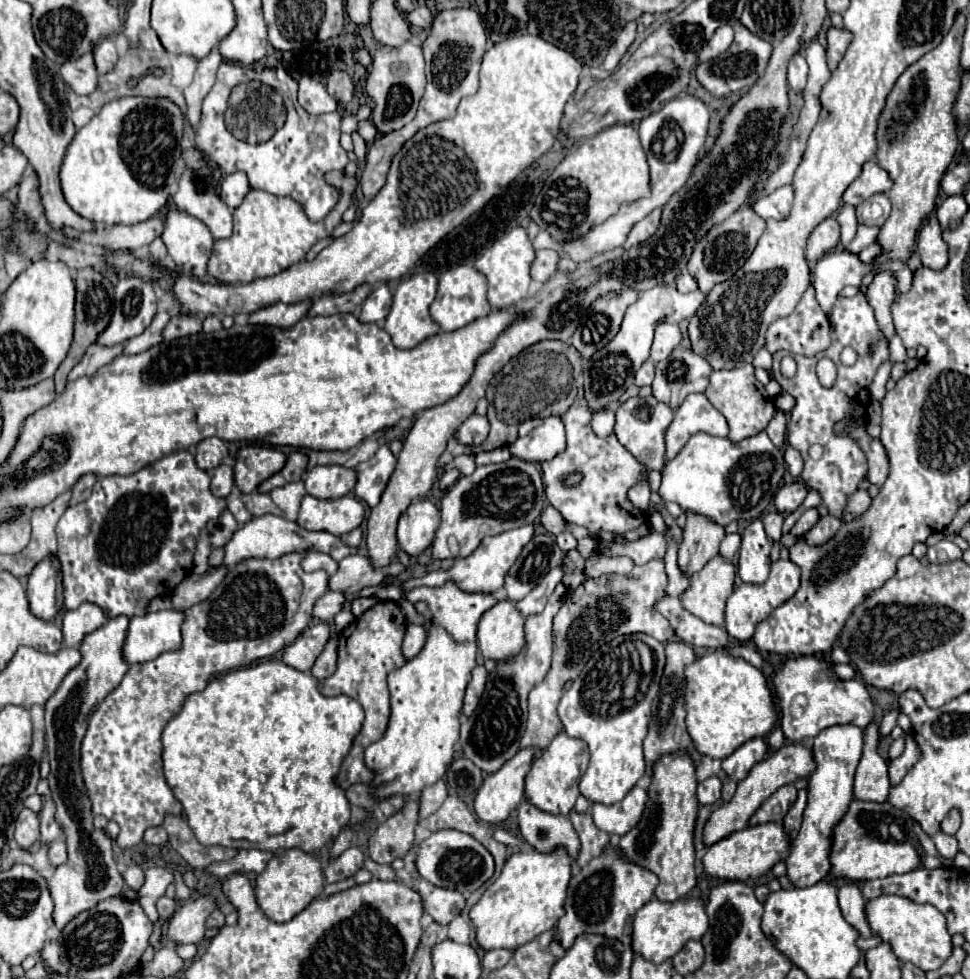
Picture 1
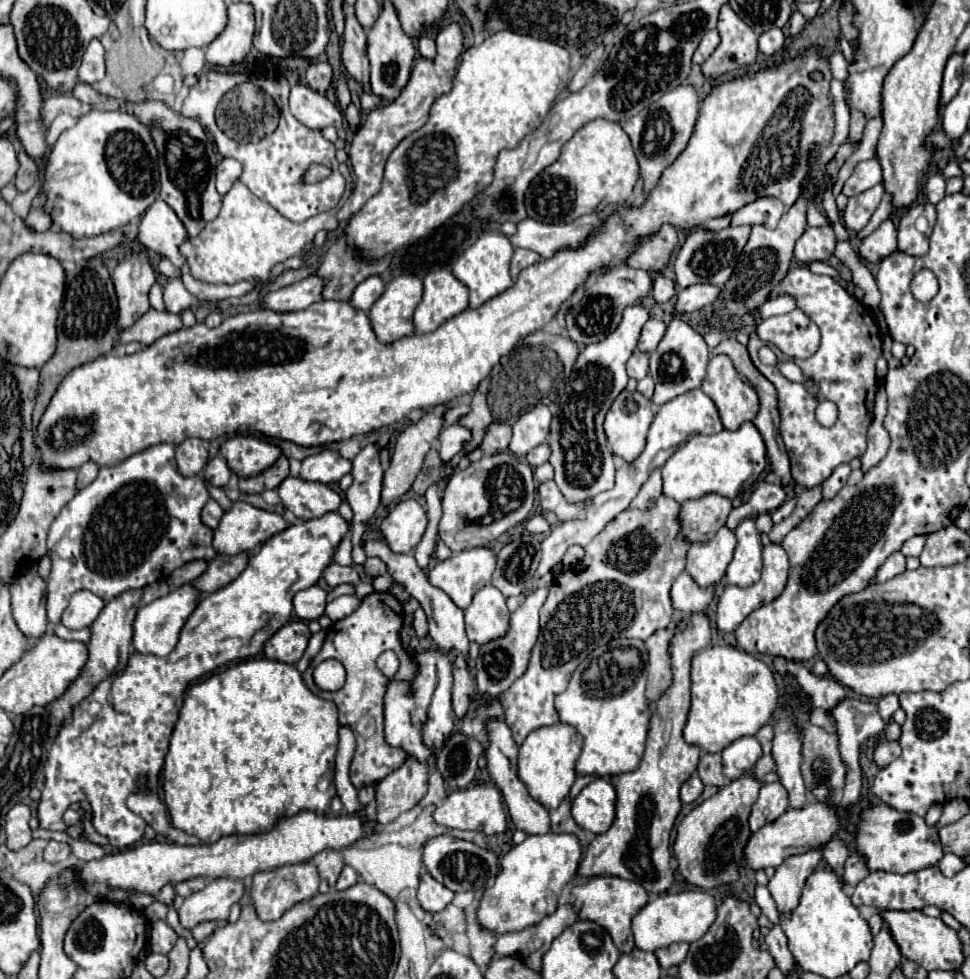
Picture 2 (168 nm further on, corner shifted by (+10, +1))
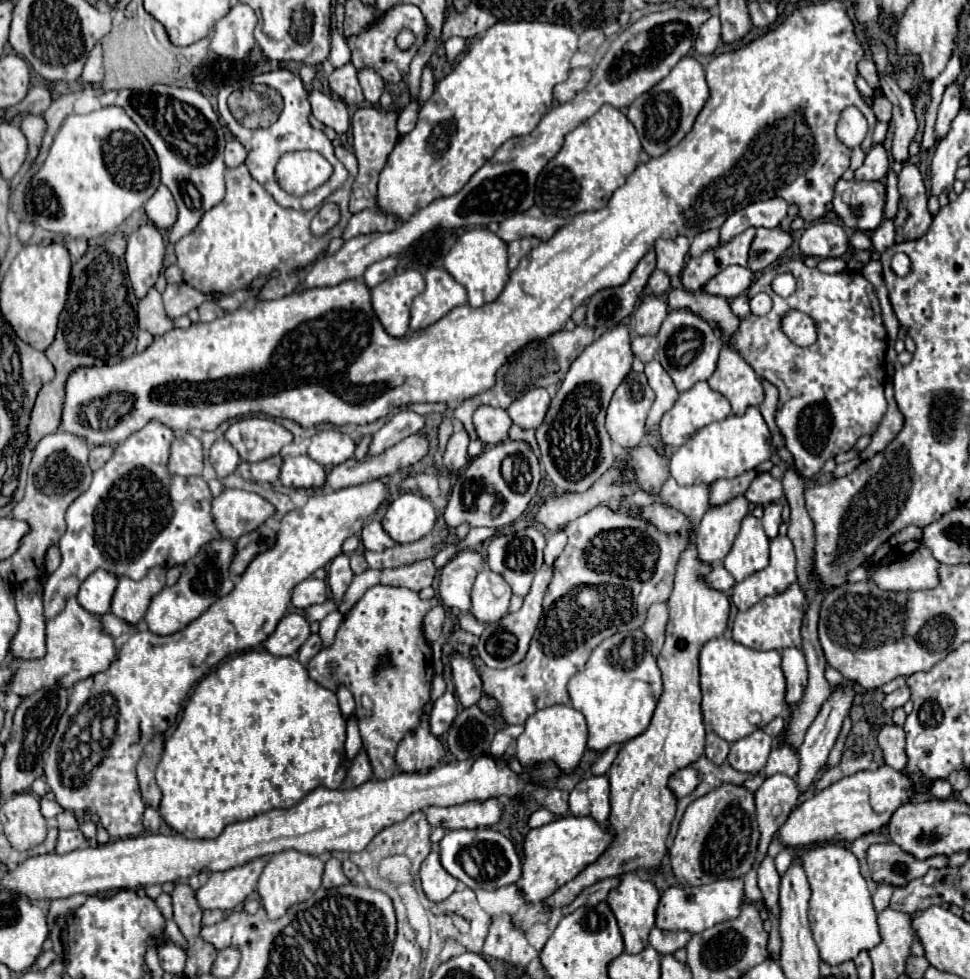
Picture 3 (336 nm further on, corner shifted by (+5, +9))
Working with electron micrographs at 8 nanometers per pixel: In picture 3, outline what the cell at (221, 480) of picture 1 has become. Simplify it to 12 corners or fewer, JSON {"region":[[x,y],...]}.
{"region":[[216,441],[210,463],[218,477],[232,475],[240,457],[228,441]]}

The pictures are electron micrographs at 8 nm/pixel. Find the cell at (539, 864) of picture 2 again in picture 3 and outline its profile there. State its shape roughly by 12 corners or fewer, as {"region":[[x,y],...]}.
{"region":[[566,815],[522,845],[526,903],[542,903],[610,845],[592,817]]}

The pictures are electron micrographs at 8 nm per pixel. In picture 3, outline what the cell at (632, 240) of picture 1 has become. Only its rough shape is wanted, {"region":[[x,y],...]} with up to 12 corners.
{"region":[[684,235],[658,239],[658,269],[678,275],[690,241]]}

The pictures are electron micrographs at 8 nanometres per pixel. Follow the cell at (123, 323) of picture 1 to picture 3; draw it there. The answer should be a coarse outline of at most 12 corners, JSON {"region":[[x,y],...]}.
{"region":[[146,223],[128,237],[126,271],[136,299],[156,283],[166,243]]}

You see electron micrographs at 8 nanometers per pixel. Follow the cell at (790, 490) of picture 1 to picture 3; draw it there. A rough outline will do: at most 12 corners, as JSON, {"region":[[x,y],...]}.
{"region":[[770,473],[750,483],[746,497],[754,505],[778,501],[784,495],[782,483]]}

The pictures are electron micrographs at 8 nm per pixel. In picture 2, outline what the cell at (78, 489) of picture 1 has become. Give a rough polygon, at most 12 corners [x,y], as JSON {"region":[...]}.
{"region":[[95,463],[79,467],[79,489],[87,487],[99,473]]}

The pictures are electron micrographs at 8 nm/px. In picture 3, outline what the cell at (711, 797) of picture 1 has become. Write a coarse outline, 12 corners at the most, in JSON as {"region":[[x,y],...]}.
{"region":[[694,767],[676,771],[670,789],[678,799],[690,795],[700,785]]}

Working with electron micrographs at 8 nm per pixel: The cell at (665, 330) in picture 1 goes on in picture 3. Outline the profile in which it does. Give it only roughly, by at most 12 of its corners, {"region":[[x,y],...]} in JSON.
{"region":[[646,297],[634,311],[634,331],[656,335],[668,305]]}

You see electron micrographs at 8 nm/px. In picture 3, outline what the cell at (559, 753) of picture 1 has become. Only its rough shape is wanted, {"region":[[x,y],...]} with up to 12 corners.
{"region":[[570,705],[528,717],[516,739],[522,767],[552,759],[572,773],[586,719]]}

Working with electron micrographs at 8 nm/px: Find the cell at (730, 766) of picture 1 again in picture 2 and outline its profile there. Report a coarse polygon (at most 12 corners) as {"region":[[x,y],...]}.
{"region":[[755,737],[733,741],[723,753],[723,773],[739,779],[761,757]]}

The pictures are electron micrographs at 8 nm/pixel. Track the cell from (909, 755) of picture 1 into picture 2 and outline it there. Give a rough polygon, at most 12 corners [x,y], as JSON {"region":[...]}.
{"region":[[881,741],[873,759],[883,769],[899,757],[897,741]]}

